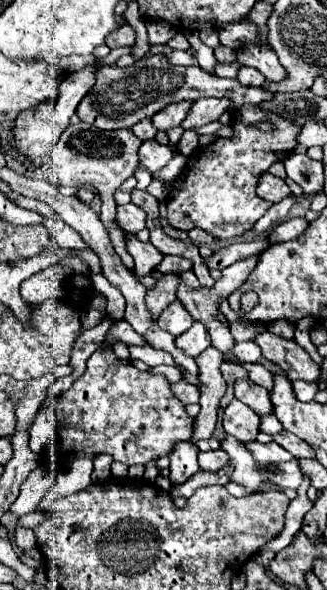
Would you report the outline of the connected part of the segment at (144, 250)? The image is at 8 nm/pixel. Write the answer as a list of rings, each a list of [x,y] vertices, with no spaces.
[[[127,235],[127,251],[133,255],[135,259],[135,275],[143,277],[147,273],[151,273],[151,269],[155,269],[161,263],[161,251],[153,249],[151,243],[141,243],[135,235]]]

